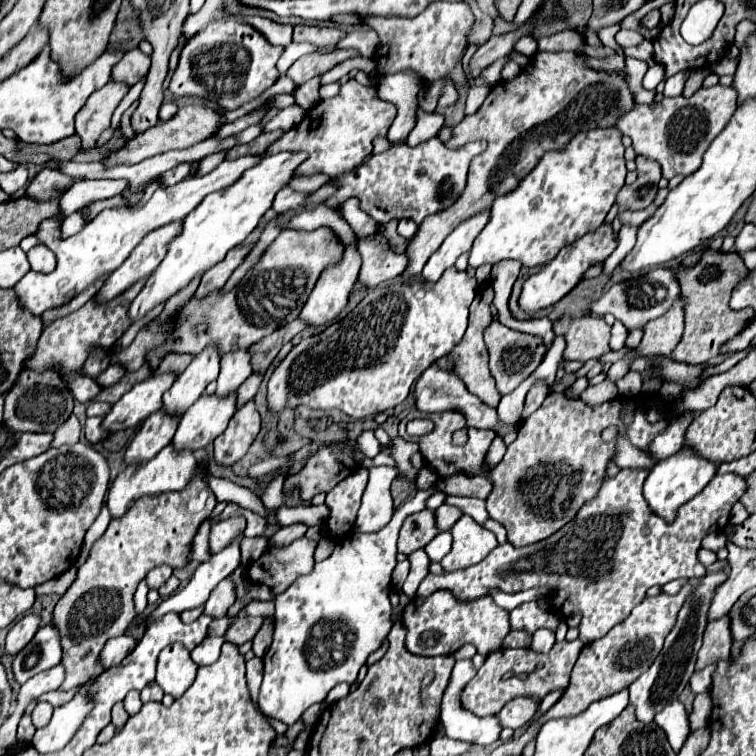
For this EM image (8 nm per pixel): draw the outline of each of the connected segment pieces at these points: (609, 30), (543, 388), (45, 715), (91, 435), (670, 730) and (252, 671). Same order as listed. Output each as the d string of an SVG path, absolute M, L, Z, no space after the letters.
M614 24L612 26L601 28L597 35L604 46L610 47L615 51L621 52L621 54L623 54L623 48L621 48L621 46L619 46L615 41L615 35L619 30L619 24Z
M537 382L534 384L526 396L525 408L523 408L521 420L525 420L525 418L527 418L531 412L535 412L535 410L541 406L541 402L547 398L549 392L550 389L544 382Z
M39 702L37 706L35 706L35 710L33 710L33 724L35 724L35 728L43 728L49 720L51 720L53 714L53 708L51 704L47 704L47 702Z
M87 418L87 422L85 422L85 436L87 436L89 442L101 442L101 440L105 440L109 436L105 430L101 430L101 420L103 418Z
M679 700L667 704L667 708L663 708L659 714L655 714L655 724L665 730L671 748L675 752L679 752L691 732L689 714L685 712L685 706Z
M253 658L247 662L247 688L251 692L251 700L255 704L255 708L259 710L257 706L257 696L259 696L259 684L263 680L263 660L261 658Z

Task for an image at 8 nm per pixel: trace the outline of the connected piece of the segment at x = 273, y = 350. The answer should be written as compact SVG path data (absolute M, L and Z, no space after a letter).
M297 318L293 320L291 324L279 328L275 334L263 338L259 344L253 344L249 348L251 352L251 366L253 366L253 372L257 374L265 374L265 370L269 368L269 364L275 360L275 356L279 354L281 346L287 344L297 332L301 332L305 328L305 324Z

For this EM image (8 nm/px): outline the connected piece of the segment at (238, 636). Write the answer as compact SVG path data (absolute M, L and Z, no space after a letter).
M233 616L233 618L229 618L231 624L229 624L227 632L225 632L225 640L241 646L243 642L251 640L259 632L263 620L265 618L261 618L261 616L257 616L257 618L249 618L249 616L243 616L243 618L241 616Z

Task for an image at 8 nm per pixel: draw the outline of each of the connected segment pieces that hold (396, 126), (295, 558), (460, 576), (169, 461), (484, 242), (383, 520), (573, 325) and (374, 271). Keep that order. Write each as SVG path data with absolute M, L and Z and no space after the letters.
M409 70L387 76L381 82L379 96L387 102L393 102L399 110L387 134L391 142L407 140L409 132L413 130L415 120L417 120L417 110L419 110L419 104L417 104L419 90L421 90L421 80Z
M309 538L293 540L285 548L269 546L263 556L249 564L247 574L257 584L267 584L275 590L275 594L283 592L293 580L303 574L309 574L315 566L315 548L317 542Z
M621 470L617 476L605 478L599 494L591 502L587 502L567 526L551 534L547 540L541 540L539 544L515 548L513 544L507 542L503 546L497 546L483 562L464 570L443 575L429 573L418 587L418 598L427 598L439 588L453 590L461 600L473 600L473 598L489 594L491 588L501 588L503 592L513 594L519 590L547 586L549 592L545 594L545 598L549 600L553 608L555 608L555 596L563 596L567 602L573 604L575 612L581 614L579 640L583 640L583 644L603 638L611 630L611 626L623 622L631 614L631 610L645 600L647 590L651 586L655 584L665 586L667 582L675 578L705 576L705 566L697 560L697 550L701 546L701 540L709 532L725 528L731 516L733 504L743 496L747 488L745 480L737 474L715 476L715 480L711 480L711 484L703 492L699 492L695 500L683 504L683 508L679 508L677 512L677 518L671 524L667 524L659 516L651 514L643 494L637 494L637 478L645 478L647 474L649 474L647 470Z
M165 446L159 452L159 456L155 456L147 464L143 464L139 470L125 468L115 478L115 482L111 484L109 494L107 494L107 508L111 512L111 518L125 516L127 510L131 508L131 504L135 504L135 500L139 500L141 496L157 496L157 494L163 494L163 492L187 488L187 484L195 478L195 474L197 474L197 460L195 460L193 452L185 450L181 454L175 454L171 446Z
M595 128L577 134L561 152L547 152L535 166L535 170L519 184L519 188L495 200L491 208L491 218L475 238L473 248L469 252L469 266L479 268L481 264L497 264L505 258L519 260L527 268L543 266L551 262L561 248L599 228L599 224L603 224L607 212L615 202L615 194L625 184L627 168L623 150L625 148L621 144L621 132L617 128Z
M377 466L369 470L369 484L363 492L361 508L355 520L355 530L373 532L389 524L395 512L389 486L398 475L397 469L391 466Z
M563 316L553 324L555 334L563 334L567 338L567 348L563 352L563 360L589 360L599 358L607 352L611 340L611 326L599 316L583 316L583 318L567 318Z
M381 234L359 238L359 254L363 258L363 266L357 278L361 284L357 292L375 288L381 282L397 278L407 266L407 256L391 252L389 242Z

